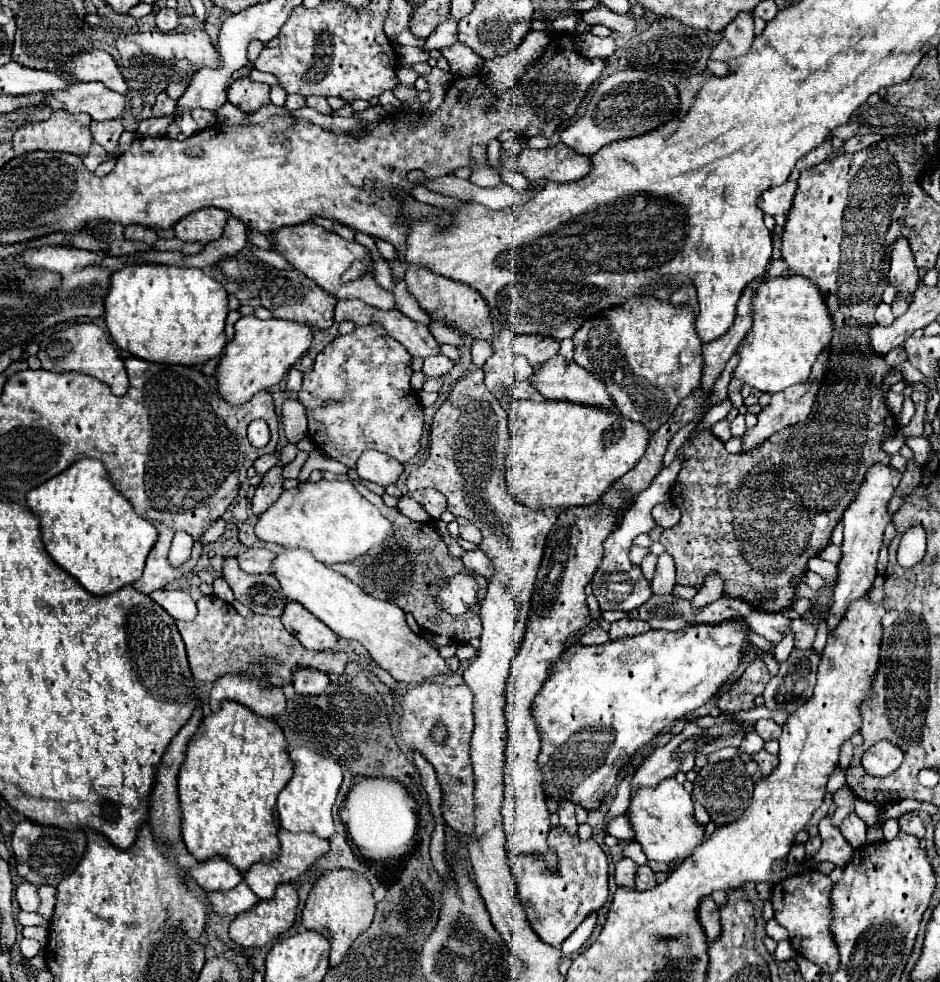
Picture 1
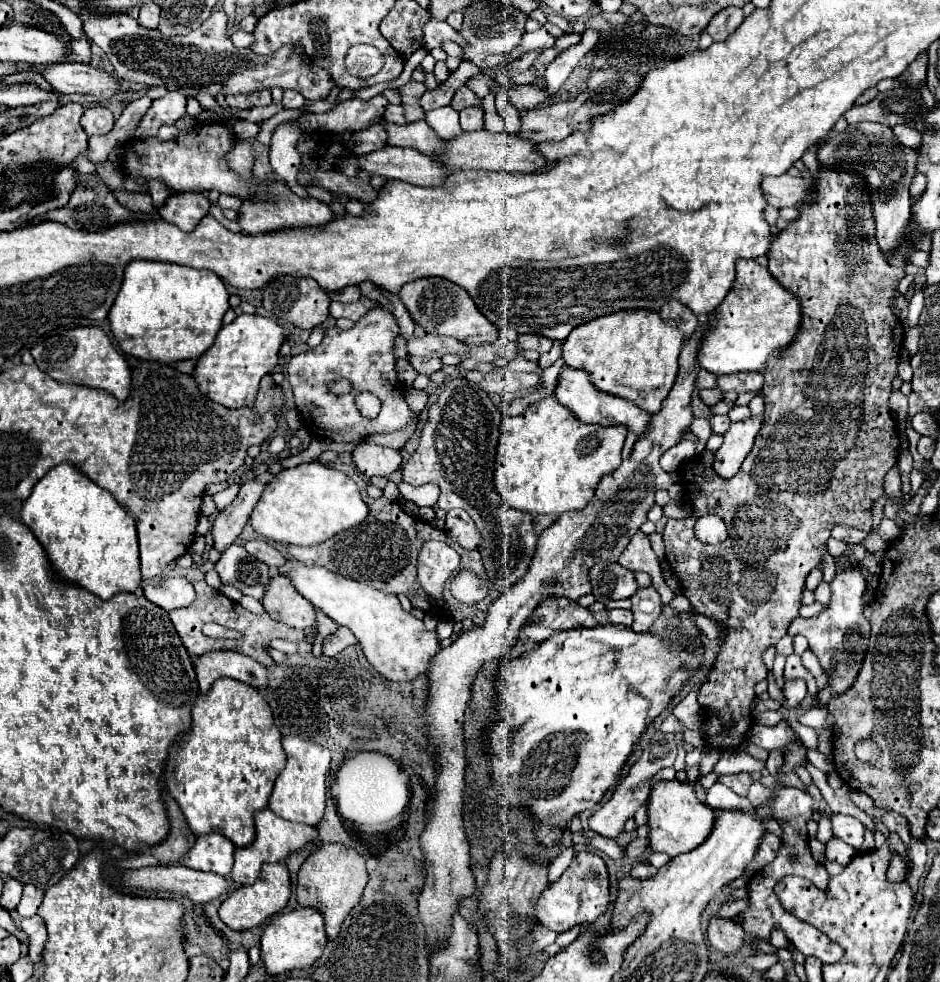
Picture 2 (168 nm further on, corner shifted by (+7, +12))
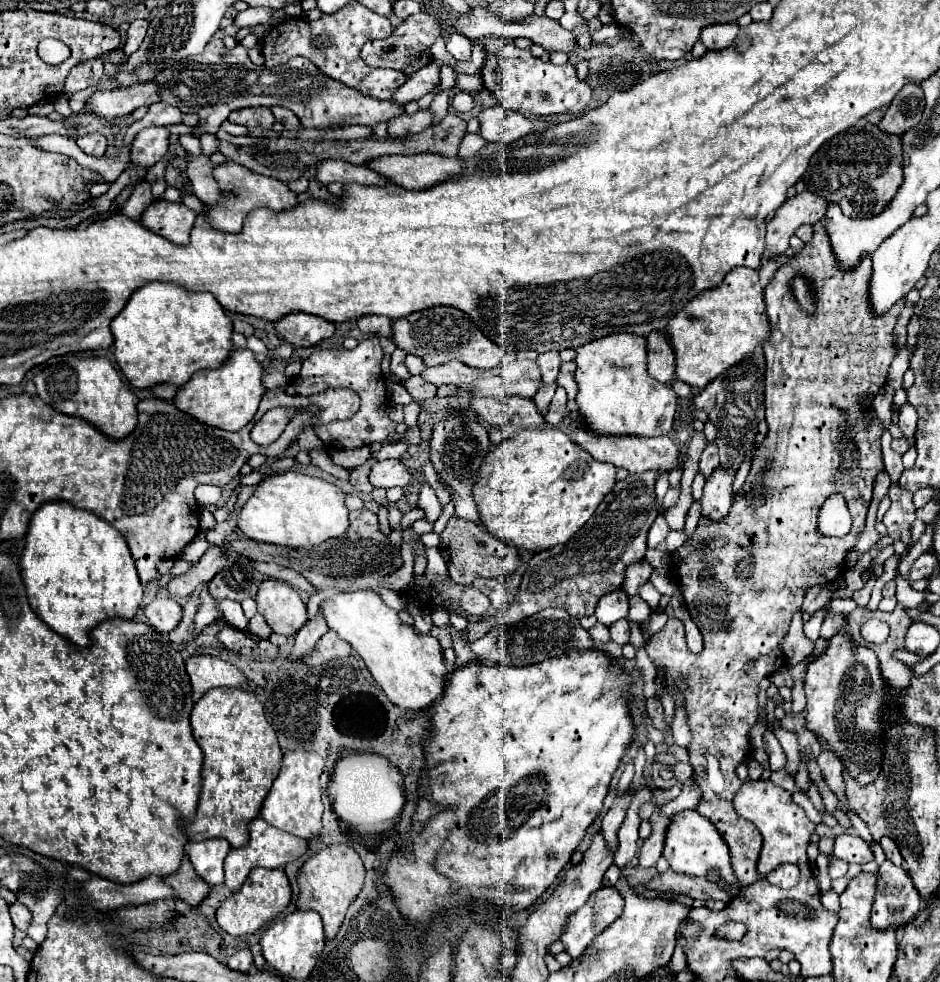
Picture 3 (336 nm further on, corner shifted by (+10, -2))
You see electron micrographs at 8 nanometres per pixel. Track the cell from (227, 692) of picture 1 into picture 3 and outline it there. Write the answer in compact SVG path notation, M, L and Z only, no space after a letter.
M218 656L188 658L186 672L192 682L194 702L198 702L212 688L218 688L218 686L240 688L246 684L246 676L234 664L230 664Z

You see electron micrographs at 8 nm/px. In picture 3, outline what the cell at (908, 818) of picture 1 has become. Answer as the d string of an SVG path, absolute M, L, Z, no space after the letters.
M884 836L884 838L880 840L880 846L882 846L882 850L884 850L884 854L886 854L886 858L888 858L888 860L892 860L896 866L900 866L900 864L902 864L902 856L900 856L900 852L898 852L896 842L892 842L892 838Z

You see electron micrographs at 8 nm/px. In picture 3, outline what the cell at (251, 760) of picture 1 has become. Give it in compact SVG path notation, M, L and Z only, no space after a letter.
M212 688L206 692L200 702L196 702L192 716L190 716L192 732L202 748L204 764L202 764L202 790L198 798L196 816L192 820L180 820L180 830L186 834L190 842L202 842L210 838L224 838L230 842L232 848L242 848L248 844L248 824L260 814L262 802L270 792L272 782L280 774L282 754L278 748L276 734L264 716L264 708L256 700L252 692L242 688Z

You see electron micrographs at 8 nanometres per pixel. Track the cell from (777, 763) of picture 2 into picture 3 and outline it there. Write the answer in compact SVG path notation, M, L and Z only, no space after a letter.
M774 770L772 776L770 776L770 780L772 780L776 786L780 786L780 788L784 788L784 790L788 790L788 792L796 792L796 790L798 790L796 784L794 784L794 778L792 778L786 770Z

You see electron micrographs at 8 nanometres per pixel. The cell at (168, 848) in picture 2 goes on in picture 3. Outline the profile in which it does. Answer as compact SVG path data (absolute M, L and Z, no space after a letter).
M188 856L182 858L178 872L164 876L162 880L168 882L174 890L180 890L180 900L188 902L190 906L198 906L210 892L210 886L206 882L202 882L202 878L198 874L194 874Z

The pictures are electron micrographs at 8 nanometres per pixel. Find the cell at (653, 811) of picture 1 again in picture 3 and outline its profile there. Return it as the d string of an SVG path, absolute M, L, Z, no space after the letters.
M682 810L672 816L672 822L666 830L666 840L664 840L664 858L670 862L670 868L674 872L684 872L692 876L706 876L710 868L718 868L722 872L728 872L728 876L722 876L724 880L728 880L728 884L738 886L732 874L730 854L728 854L728 846L724 838L720 838L712 822L708 822L696 810Z

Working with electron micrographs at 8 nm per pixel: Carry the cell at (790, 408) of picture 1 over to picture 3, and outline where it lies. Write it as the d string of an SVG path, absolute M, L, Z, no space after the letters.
M718 466L710 478L706 480L704 486L704 496L702 496L702 516L710 518L710 520L720 520L728 514L730 510L730 490L732 490L732 482L734 482L734 474L726 472L724 466Z

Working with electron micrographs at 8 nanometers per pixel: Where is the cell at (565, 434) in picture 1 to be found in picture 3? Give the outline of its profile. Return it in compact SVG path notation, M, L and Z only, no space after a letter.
M524 428L512 438L498 444L480 466L474 486L474 500L482 516L482 526L500 540L510 540L516 546L540 552L556 544L568 542L594 514L598 504L616 484L616 466L598 462L582 450L570 436L558 428Z

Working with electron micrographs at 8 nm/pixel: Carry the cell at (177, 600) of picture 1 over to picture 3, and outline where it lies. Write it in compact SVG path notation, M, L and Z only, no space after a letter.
M158 596L144 608L144 616L158 632L166 634L178 626L178 622L182 618L182 604L176 598Z

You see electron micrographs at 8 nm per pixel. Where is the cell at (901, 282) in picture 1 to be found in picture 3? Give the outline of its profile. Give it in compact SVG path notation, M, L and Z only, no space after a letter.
M870 122L864 128L852 126L828 140L810 158L810 166L802 180L808 184L810 192L836 202L850 218L858 218L858 210L852 206L886 208L904 182L900 138L882 132Z

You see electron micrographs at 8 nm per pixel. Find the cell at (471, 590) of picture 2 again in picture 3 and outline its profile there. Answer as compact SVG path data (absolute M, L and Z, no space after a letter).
M450 518L448 526L444 528L444 532L440 534L440 554L448 564L448 574L450 578L460 584L464 588L462 598L460 598L460 608L470 614L470 616L480 616L480 592L474 590L472 582L476 576L484 576L484 578L498 578L504 580L508 578L520 564L520 558L516 554L516 546L506 544L502 540L498 540L496 536L488 534L486 530L482 530L480 526L472 524L472 522L464 522L458 518Z

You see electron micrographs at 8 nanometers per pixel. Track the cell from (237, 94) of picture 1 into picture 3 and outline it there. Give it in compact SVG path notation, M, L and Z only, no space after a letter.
M244 108L244 110L236 110L228 116L228 120L232 124L244 124L248 128L270 128L274 122L274 114L270 112L270 108Z

